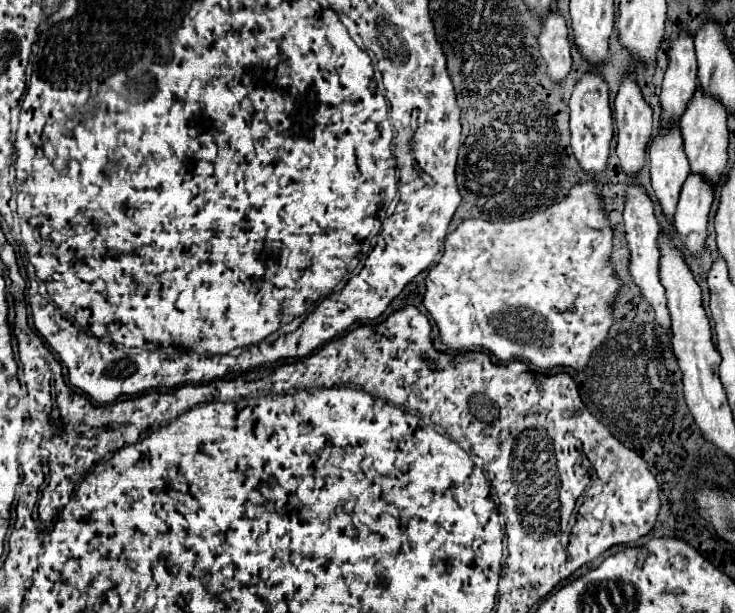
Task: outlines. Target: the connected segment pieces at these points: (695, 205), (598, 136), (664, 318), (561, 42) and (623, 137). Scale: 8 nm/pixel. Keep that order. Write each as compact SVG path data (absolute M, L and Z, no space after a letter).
M690 174L680 190L680 202L674 214L678 240L688 252L694 254L702 252L710 206L712 186L700 174Z
M586 72L574 86L574 92L570 96L570 130L572 130L572 150L580 166L586 172L602 172L608 162L614 128L608 98L608 82L598 72Z
M640 184L628 186L626 190L626 206L624 206L624 224L626 224L626 240L628 240L628 248L632 252L630 256L630 274L634 278L634 282L640 286L644 298L648 300L648 304L654 308L656 312L656 320L660 326L664 326L666 330L670 330L670 312L666 306L666 294L664 294L664 286L658 280L658 246L656 246L656 238L660 234L660 226L658 220L654 216L654 204L650 200L650 196L646 194L646 190Z
M554 8L546 14L542 22L542 32L538 36L540 52L548 62L548 74L552 80L562 82L572 66L570 58L570 40L568 40L568 24L564 16Z
M628 74L624 76L616 100L614 100L614 118L616 118L616 126L618 126L618 142L616 142L616 154L620 156L622 162L622 170L628 176L636 176L640 172L640 168L644 166L644 156L646 156L646 146L650 142L652 136L652 108L644 102L644 96L640 92L638 82Z

